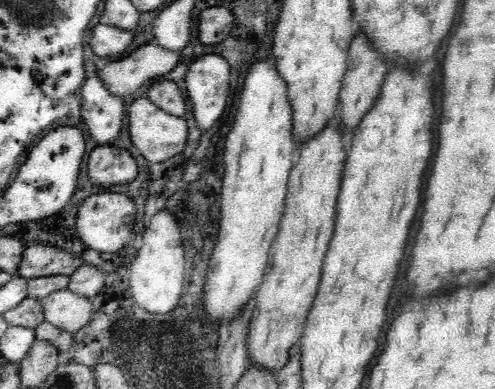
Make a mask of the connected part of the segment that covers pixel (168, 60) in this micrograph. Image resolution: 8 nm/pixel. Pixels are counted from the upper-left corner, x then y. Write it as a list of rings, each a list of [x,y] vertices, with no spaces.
[[[156,43],[139,46],[129,56],[114,60],[95,72],[111,94],[117,96],[135,93],[157,75],[165,75],[179,65],[181,53],[165,49]]]

